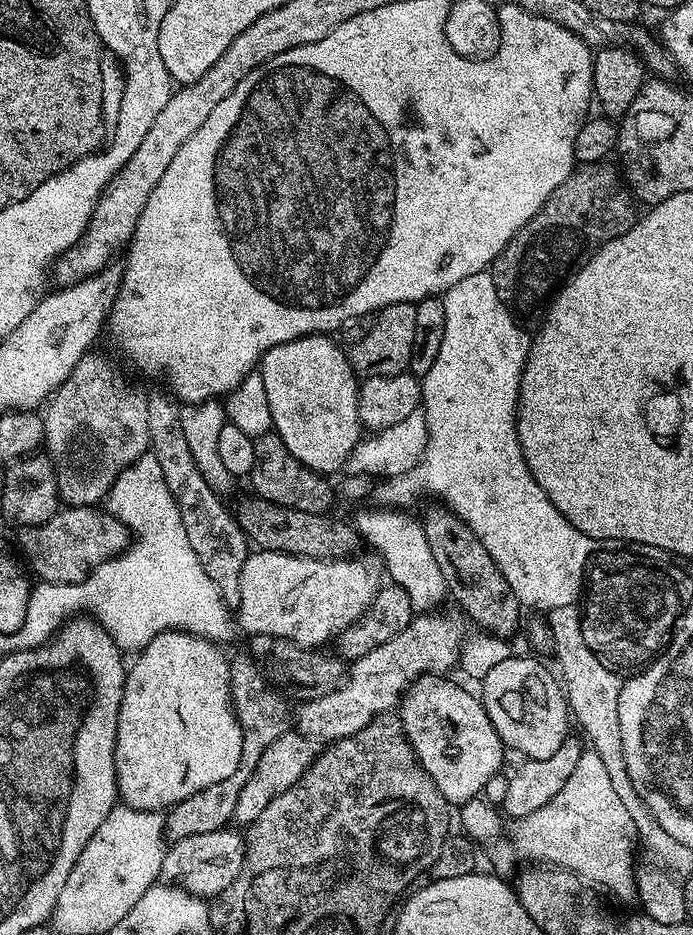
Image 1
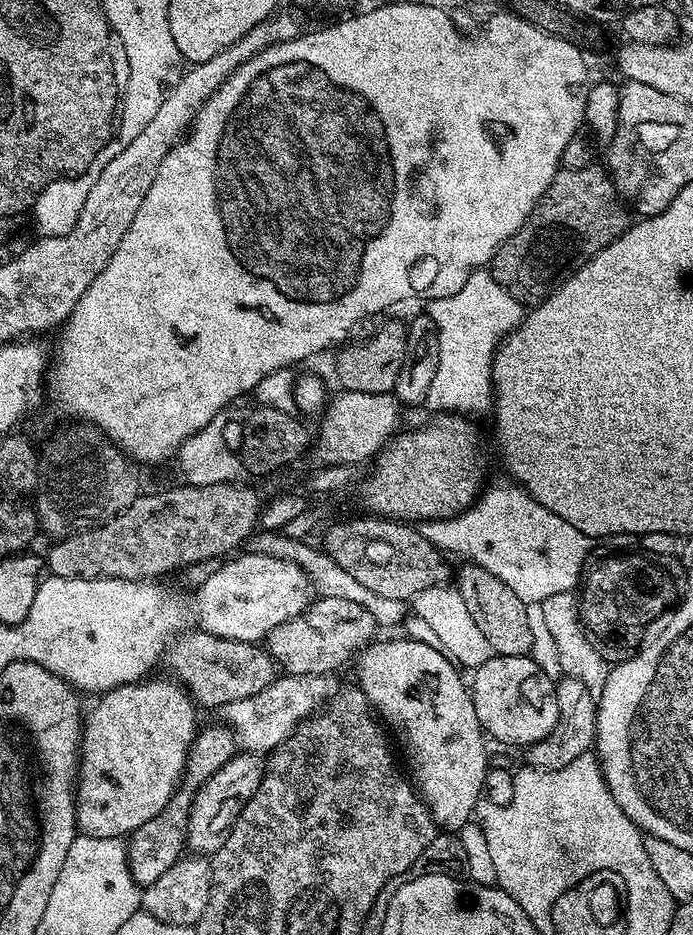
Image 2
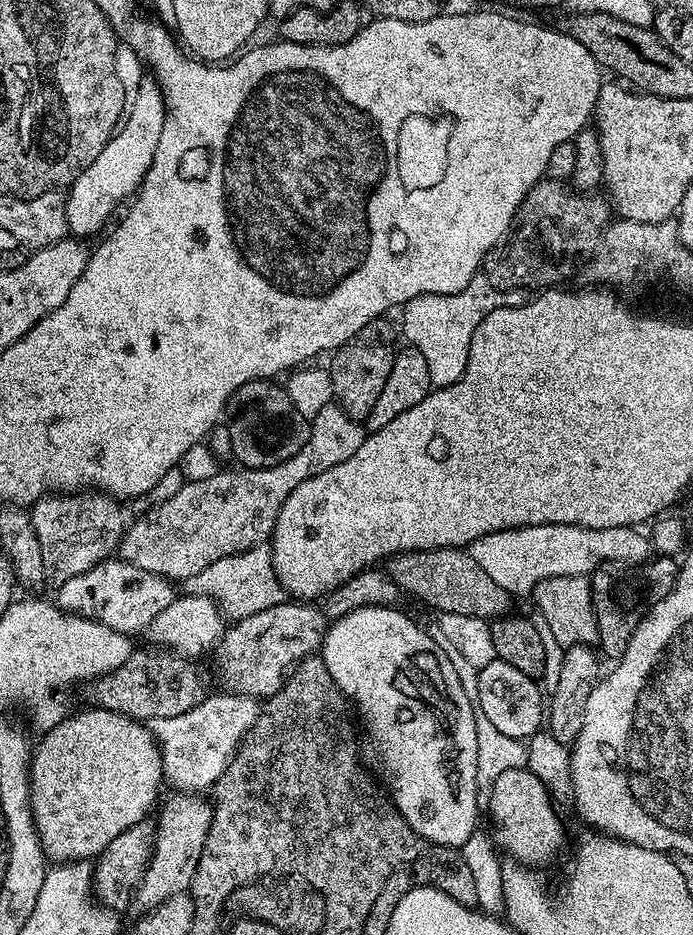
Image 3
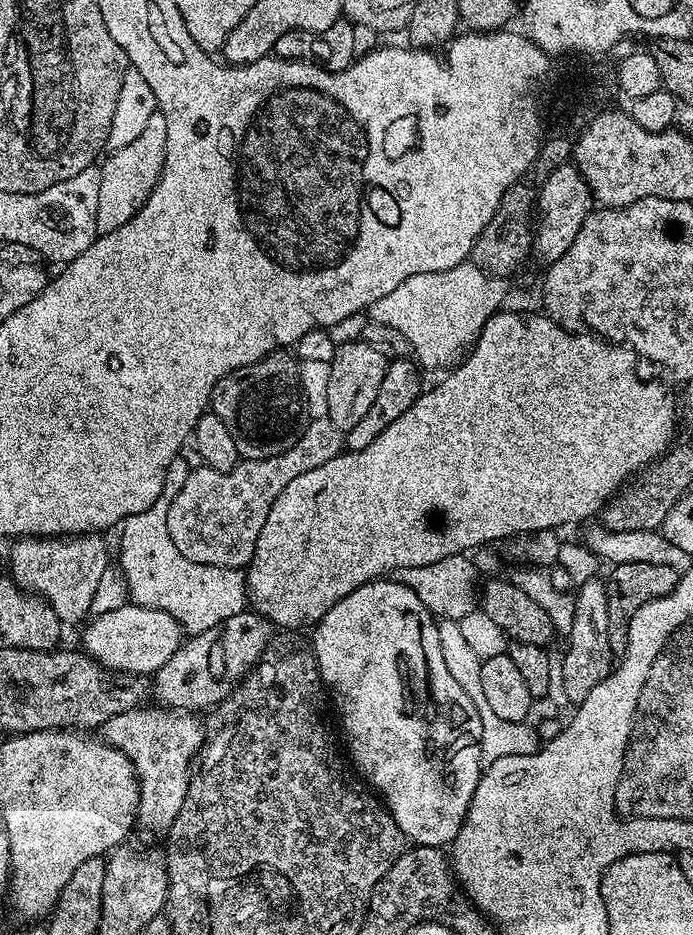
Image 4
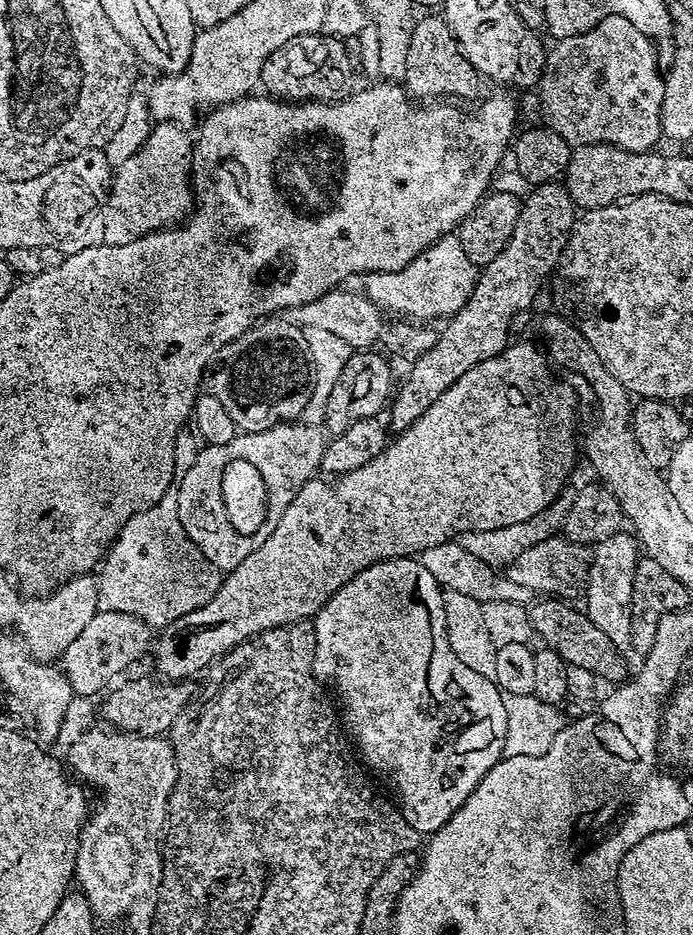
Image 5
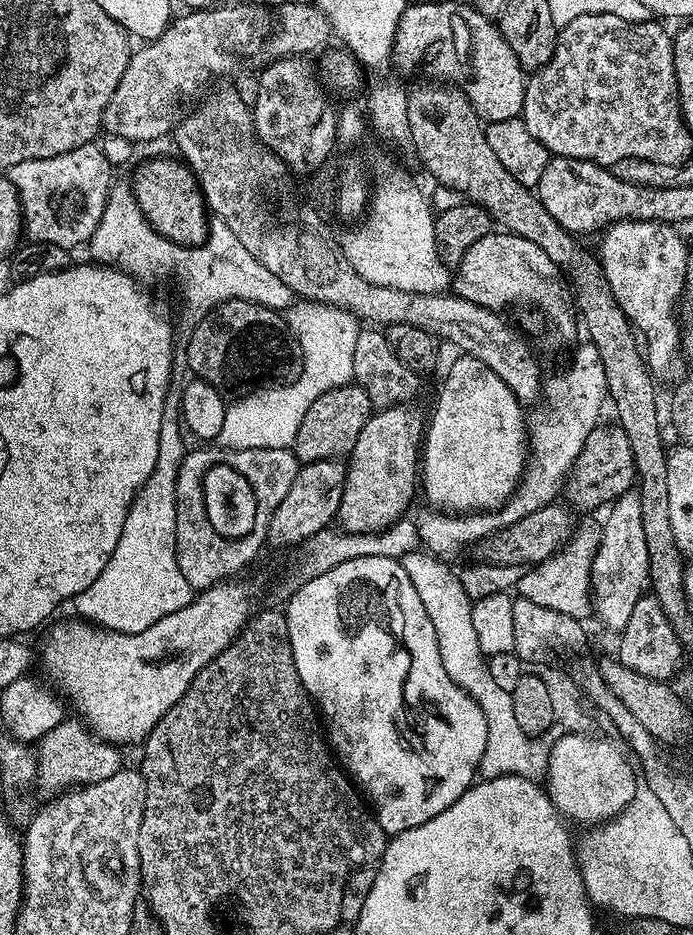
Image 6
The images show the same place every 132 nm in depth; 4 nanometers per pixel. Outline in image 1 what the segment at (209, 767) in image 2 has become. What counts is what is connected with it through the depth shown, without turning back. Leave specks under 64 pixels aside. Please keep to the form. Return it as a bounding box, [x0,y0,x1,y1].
[164,651,294,841]

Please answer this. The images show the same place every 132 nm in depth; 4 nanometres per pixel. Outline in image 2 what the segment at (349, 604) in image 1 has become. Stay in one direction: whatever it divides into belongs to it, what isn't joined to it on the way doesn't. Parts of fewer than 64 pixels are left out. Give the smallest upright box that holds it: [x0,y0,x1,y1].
[195,551,314,644]

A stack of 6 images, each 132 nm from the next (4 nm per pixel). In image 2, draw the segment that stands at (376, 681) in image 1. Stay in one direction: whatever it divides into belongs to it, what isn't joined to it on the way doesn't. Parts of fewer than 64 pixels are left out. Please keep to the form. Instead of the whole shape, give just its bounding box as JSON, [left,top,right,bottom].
[222,675,337,754]

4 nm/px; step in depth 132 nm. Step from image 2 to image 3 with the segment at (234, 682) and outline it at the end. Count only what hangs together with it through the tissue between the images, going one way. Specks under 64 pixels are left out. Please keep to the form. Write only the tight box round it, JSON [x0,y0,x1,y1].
[91,646,210,722]

